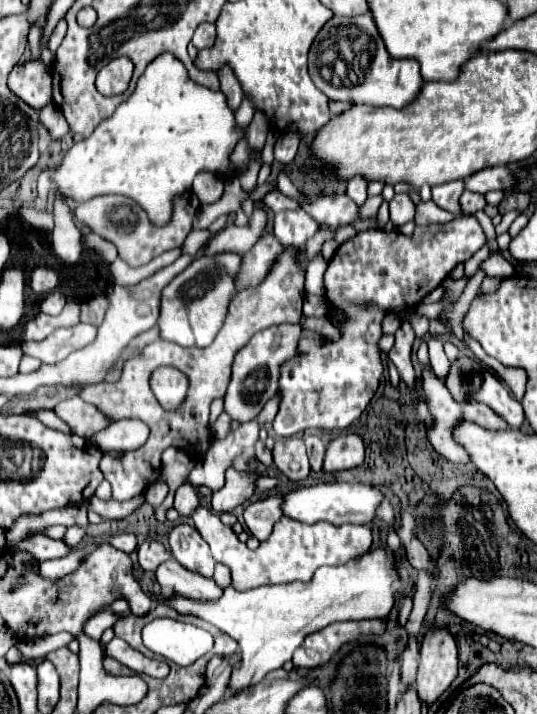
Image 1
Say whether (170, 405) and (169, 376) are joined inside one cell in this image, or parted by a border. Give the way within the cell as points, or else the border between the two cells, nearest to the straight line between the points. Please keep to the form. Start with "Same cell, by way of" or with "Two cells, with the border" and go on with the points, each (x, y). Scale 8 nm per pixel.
Same cell, by way of (166, 389)

